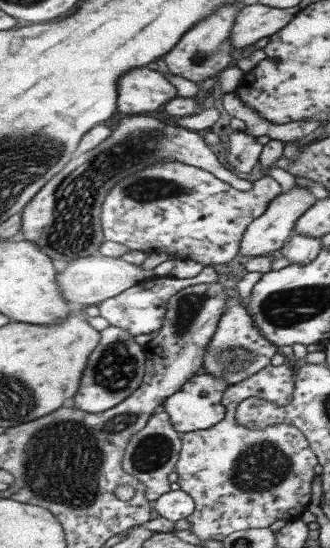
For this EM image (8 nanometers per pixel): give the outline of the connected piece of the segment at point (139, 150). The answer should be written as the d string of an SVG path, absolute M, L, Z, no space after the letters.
M130 115L118 117L114 121L114 134L106 138L102 144L68 162L62 172L56 174L44 190L28 204L24 210L25 240L36 242L50 258L56 260L76 260L99 254L100 247L106 240L101 215L108 193L124 177L139 173L140 170L158 163L158 161L180 161L188 165L212 171L216 177L224 179L238 190L254 189L253 180L245 180L228 170L220 158L212 152L208 142L200 136L200 132L192 132L188 127L168 126L152 116Z

